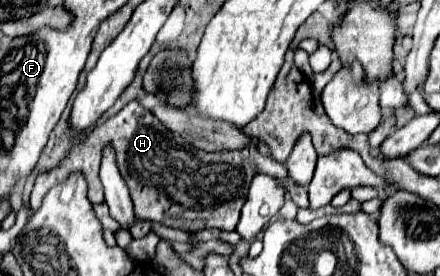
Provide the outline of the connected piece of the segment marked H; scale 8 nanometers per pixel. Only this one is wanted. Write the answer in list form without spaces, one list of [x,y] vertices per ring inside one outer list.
[[[136,100],[126,104],[116,116],[112,116],[110,120],[106,120],[104,124],[96,126],[80,144],[72,146],[70,152],[64,156],[64,160],[48,170],[42,172],[32,188],[30,194],[30,208],[36,210],[44,198],[44,194],[56,184],[62,182],[68,174],[72,172],[84,172],[88,178],[88,198],[92,204],[102,204],[104,202],[104,190],[98,178],[98,170],[100,170],[100,160],[102,160],[102,150],[106,146],[112,146],[114,154],[116,154],[116,164],[120,170],[120,176],[124,178],[124,182],[130,188],[130,196],[134,202],[134,216],[140,220],[150,220],[150,222],[158,222],[170,228],[180,228],[180,230],[204,230],[204,228],[220,228],[220,230],[234,230],[236,222],[240,218],[240,208],[246,202],[248,196],[248,188],[250,182],[256,174],[268,174],[272,178],[276,178],[278,182],[282,182],[282,186],[286,186],[288,182],[288,172],[282,164],[278,164],[274,158],[270,156],[262,156],[256,146],[246,146],[244,150],[228,150],[228,152],[204,152],[194,148],[192,144],[188,144],[186,150],[186,140],[176,136],[176,134],[168,134],[166,126],[154,118],[150,114],[150,110],[142,108]]]

